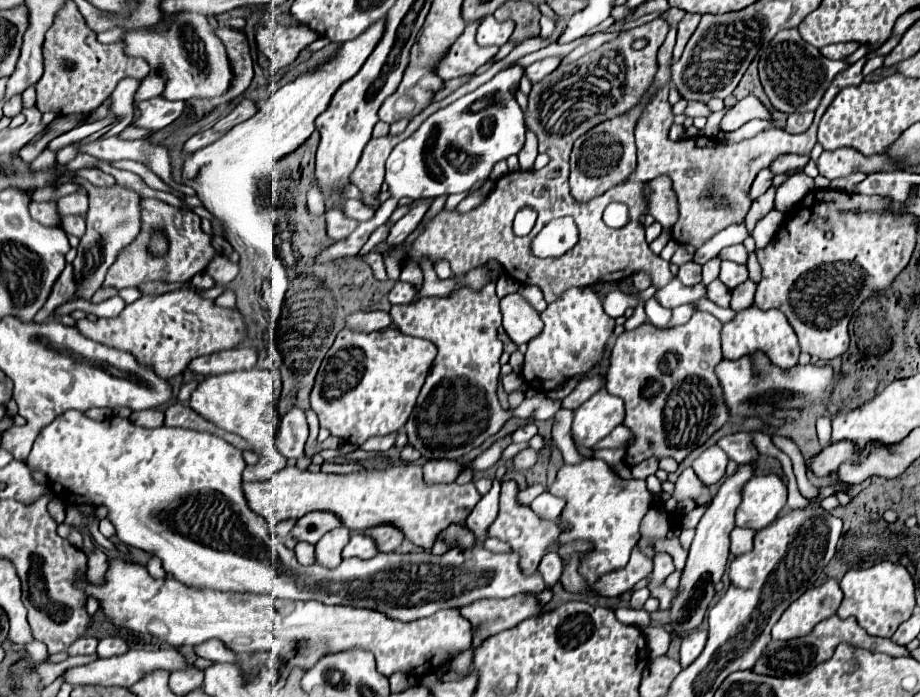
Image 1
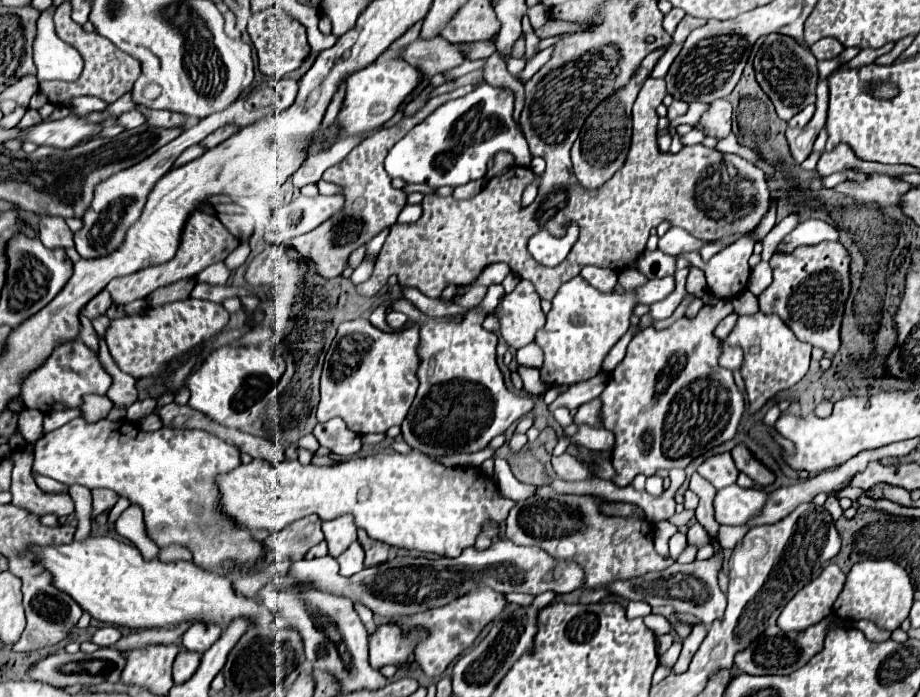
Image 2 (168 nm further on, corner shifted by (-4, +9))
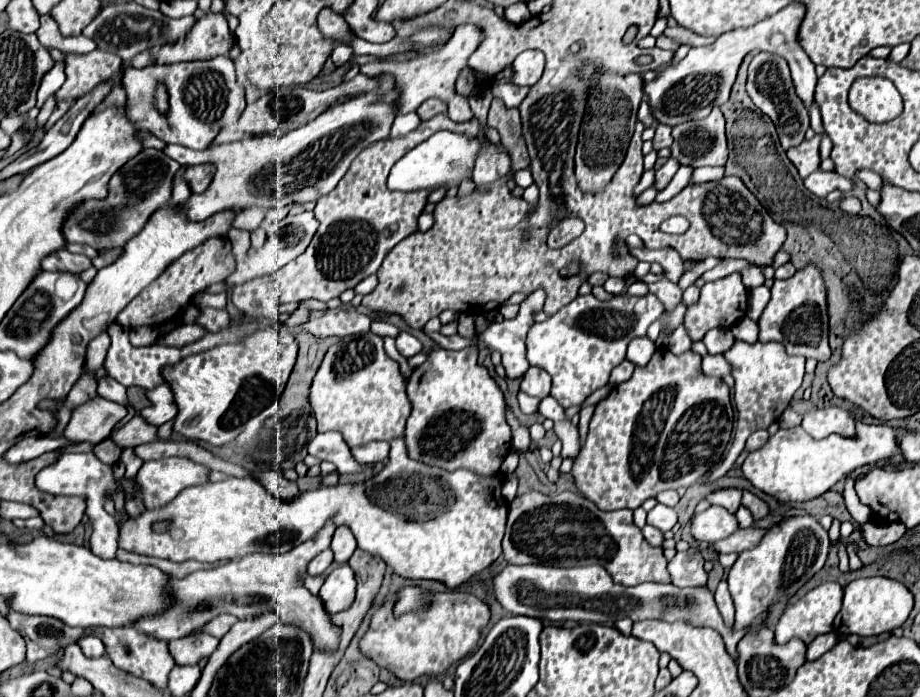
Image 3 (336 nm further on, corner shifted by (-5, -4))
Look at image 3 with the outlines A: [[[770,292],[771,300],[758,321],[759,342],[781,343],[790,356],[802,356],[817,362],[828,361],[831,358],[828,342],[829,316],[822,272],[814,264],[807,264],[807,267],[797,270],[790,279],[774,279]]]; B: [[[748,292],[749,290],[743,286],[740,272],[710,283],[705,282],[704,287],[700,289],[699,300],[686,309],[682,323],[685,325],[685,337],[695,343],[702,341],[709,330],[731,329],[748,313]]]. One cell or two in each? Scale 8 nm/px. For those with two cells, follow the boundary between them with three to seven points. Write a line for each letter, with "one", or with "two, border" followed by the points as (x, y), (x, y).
A: one
B: one

